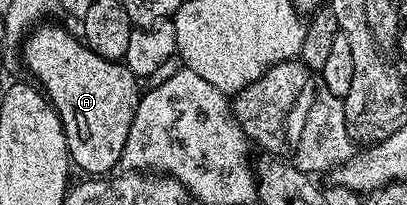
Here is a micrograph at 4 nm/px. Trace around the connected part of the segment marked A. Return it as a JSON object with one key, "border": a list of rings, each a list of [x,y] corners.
{"border":[[[38,24],[29,31],[19,53],[25,57],[25,66],[34,74],[36,85],[40,87],[50,104],[57,110],[67,136],[69,161],[82,170],[85,176],[105,176],[118,169],[123,144],[127,144],[127,132],[135,116],[139,97],[139,78],[129,71],[124,61],[112,62],[99,56],[86,46],[80,37],[68,34],[61,26]]]}

